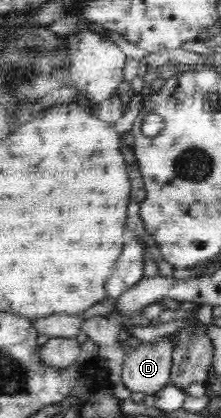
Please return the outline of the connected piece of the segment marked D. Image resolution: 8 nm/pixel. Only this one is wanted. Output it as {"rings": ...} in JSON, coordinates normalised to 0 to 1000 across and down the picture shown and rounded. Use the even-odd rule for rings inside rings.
{"rings":[[[747,804],[701,821],[638,821],[629,833],[570,847],[548,911],[602,935],[697,945],[765,919],[778,895],[778,844],[796,816]]]}

